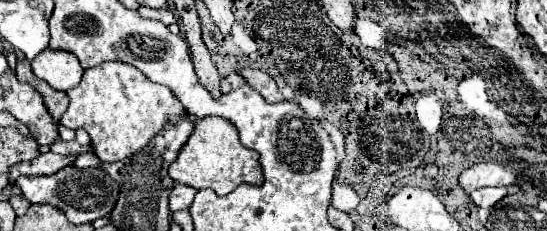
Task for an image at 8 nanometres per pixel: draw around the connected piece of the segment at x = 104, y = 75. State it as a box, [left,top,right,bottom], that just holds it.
[60,61,184,163]

